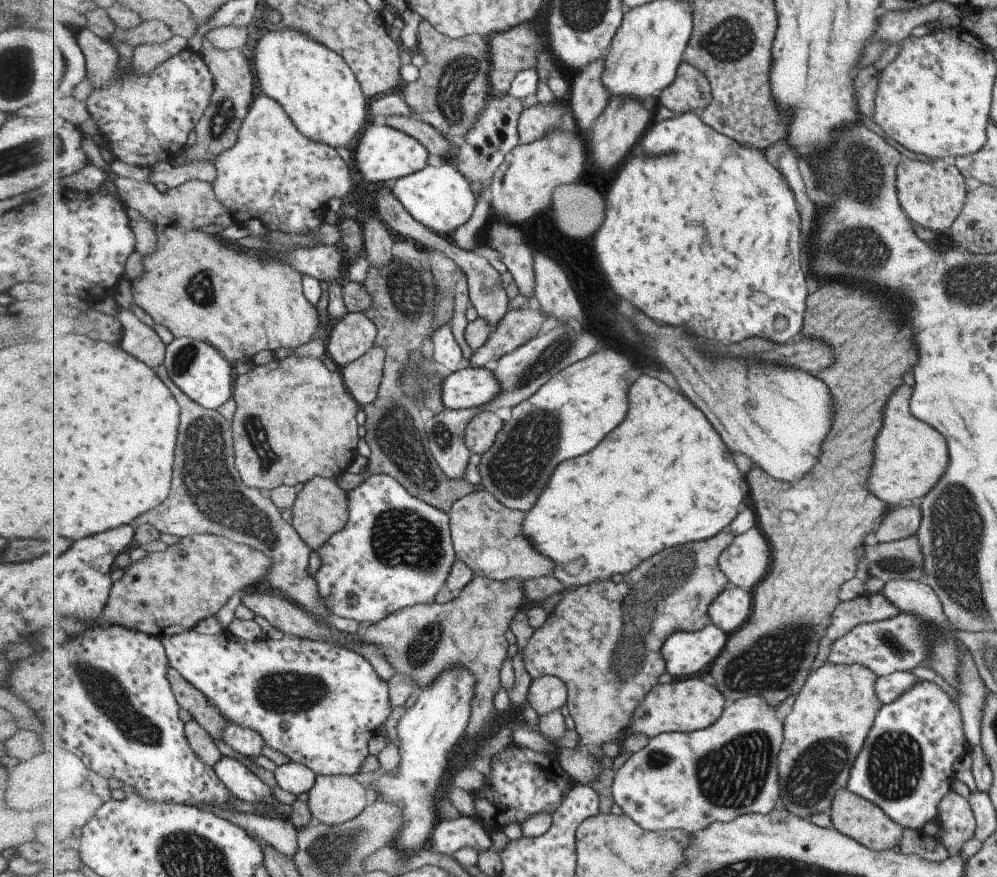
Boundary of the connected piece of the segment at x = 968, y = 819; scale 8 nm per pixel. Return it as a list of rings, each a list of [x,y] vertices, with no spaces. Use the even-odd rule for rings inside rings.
[[[951,790],[939,801],[935,822],[940,826],[937,840],[949,855],[959,855],[962,842],[973,837],[975,823],[969,803]]]

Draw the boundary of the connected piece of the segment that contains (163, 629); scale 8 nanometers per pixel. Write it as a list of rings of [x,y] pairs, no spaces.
[[[193,535],[185,537],[178,543],[169,546],[161,552],[145,555],[135,561],[124,575],[114,583],[106,606],[106,622],[111,625],[123,625],[134,631],[143,631],[151,636],[161,638],[181,634],[183,631],[194,629],[199,621],[215,616],[219,608],[227,604],[233,594],[244,594],[249,586],[266,580],[273,569],[273,559],[263,551],[257,550],[252,544],[242,544],[227,537],[217,535]]]

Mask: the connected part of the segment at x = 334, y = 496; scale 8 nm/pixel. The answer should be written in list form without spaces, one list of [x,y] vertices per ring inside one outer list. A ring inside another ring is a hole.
[[[315,477],[298,493],[298,500],[291,511],[295,530],[317,552],[335,533],[346,527],[350,517],[350,491],[343,490],[332,478]]]

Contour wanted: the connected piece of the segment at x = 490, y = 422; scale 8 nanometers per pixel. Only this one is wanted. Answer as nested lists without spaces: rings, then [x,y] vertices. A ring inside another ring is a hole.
[[[493,411],[479,412],[466,428],[464,439],[470,452],[481,456],[485,454],[495,444],[504,425]]]

